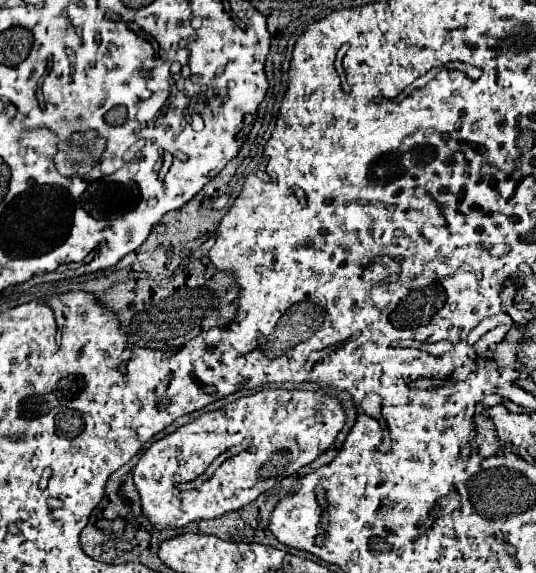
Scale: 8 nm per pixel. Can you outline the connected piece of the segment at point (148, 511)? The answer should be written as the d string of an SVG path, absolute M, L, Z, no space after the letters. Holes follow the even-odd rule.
M264 389L228 403L226 409L208 411L142 453L134 467L142 513L156 531L162 531L238 511L322 455L334 443L344 419L336 397L304 389ZM188 479L198 481L190 489L180 487Z

